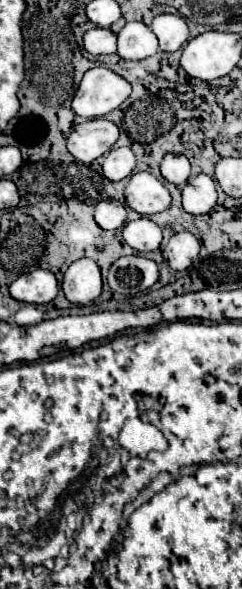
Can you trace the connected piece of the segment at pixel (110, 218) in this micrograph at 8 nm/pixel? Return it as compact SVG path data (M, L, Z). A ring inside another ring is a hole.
M100 200L100 204L96 204L94 220L102 230L118 230L126 224L126 208L116 200Z

